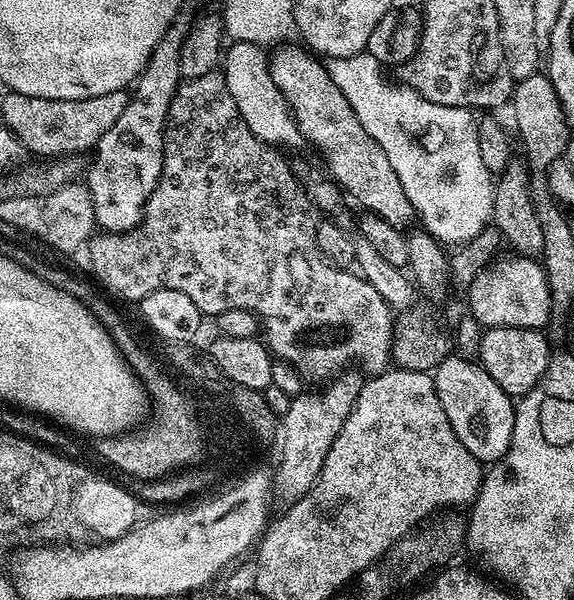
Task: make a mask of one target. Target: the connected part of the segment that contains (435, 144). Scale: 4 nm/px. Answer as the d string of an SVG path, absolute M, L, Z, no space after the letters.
M365 53L329 60L326 69L348 97L360 125L384 149L384 157L396 169L408 201L420 213L420 219L422 215L423 228L443 245L472 241L491 222L495 184L480 157L475 116L465 107L436 105L411 87L394 87L393 81L386 79L383 64Z

